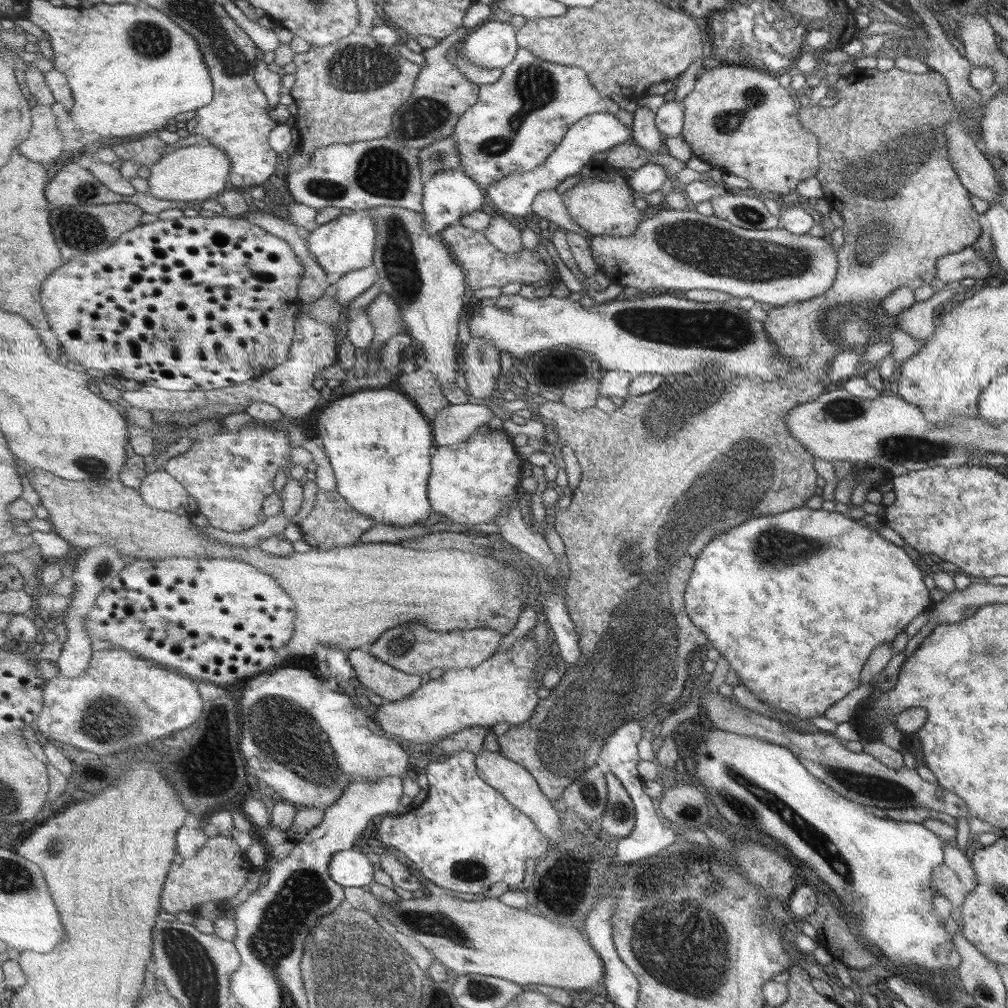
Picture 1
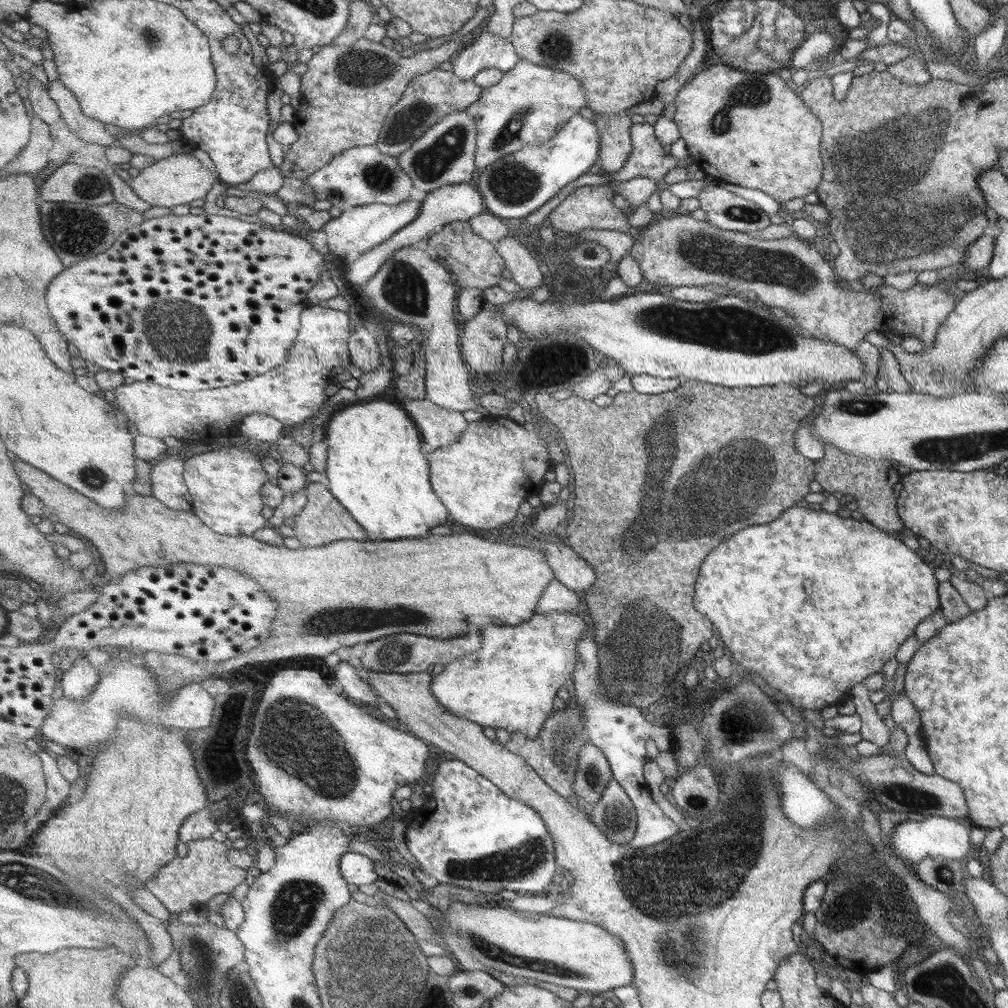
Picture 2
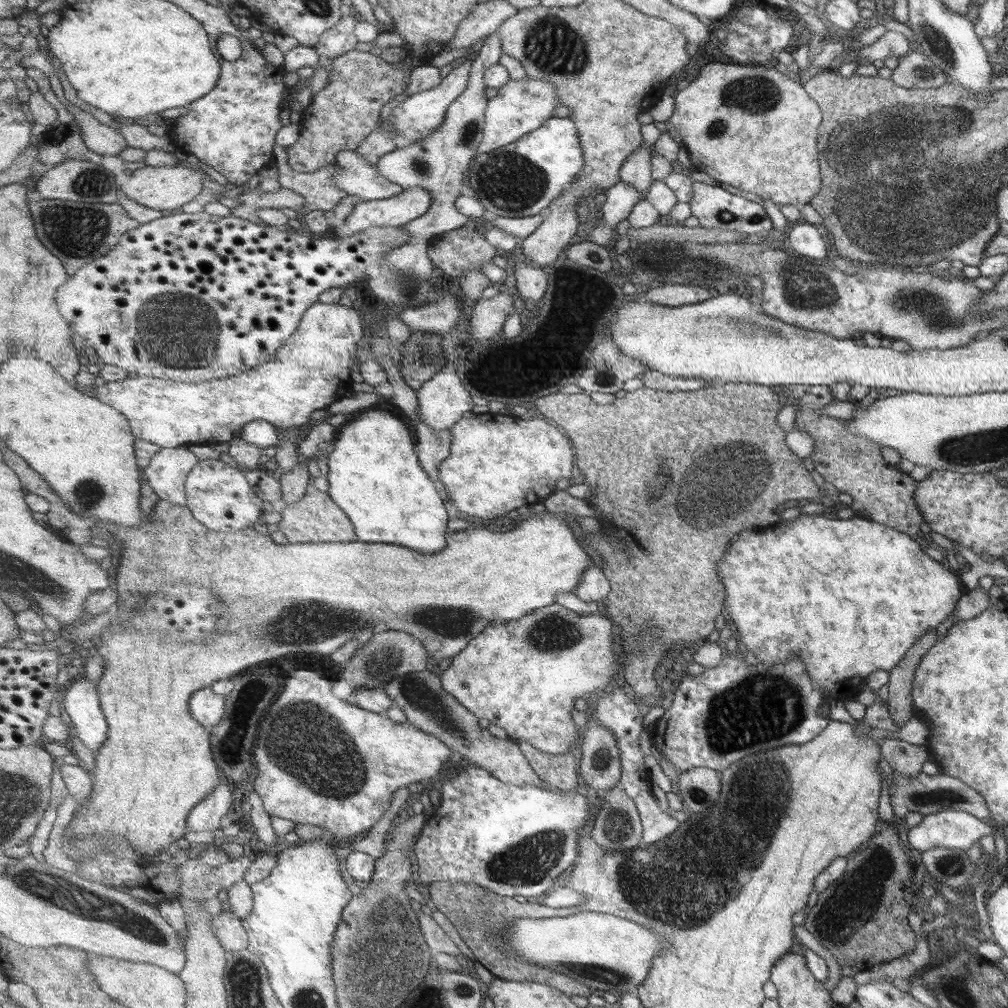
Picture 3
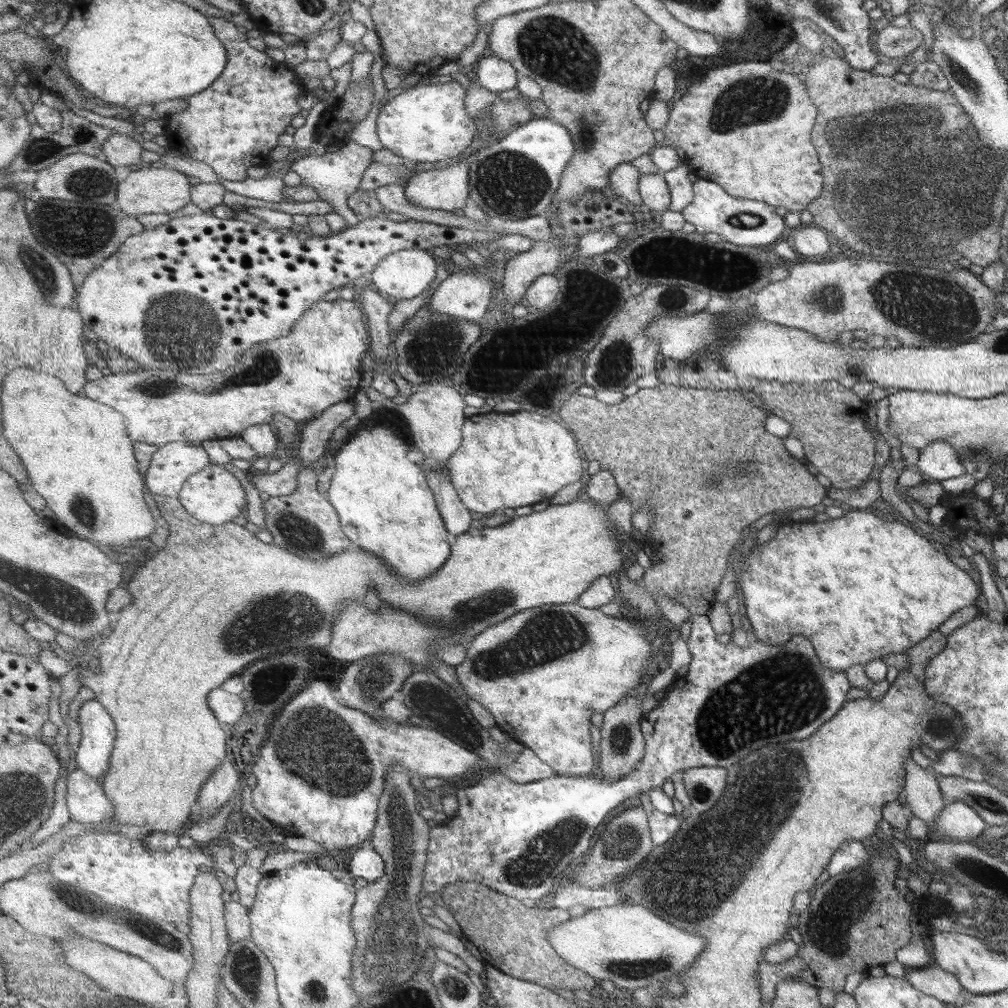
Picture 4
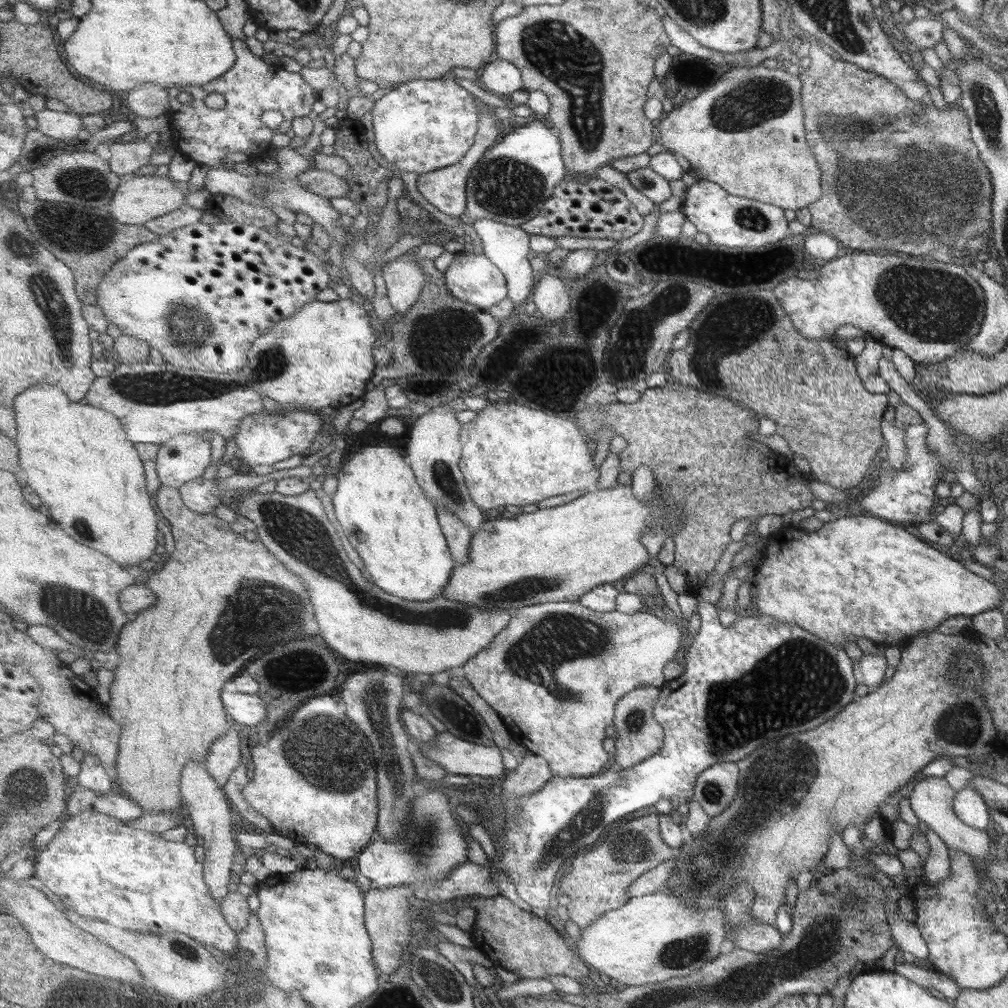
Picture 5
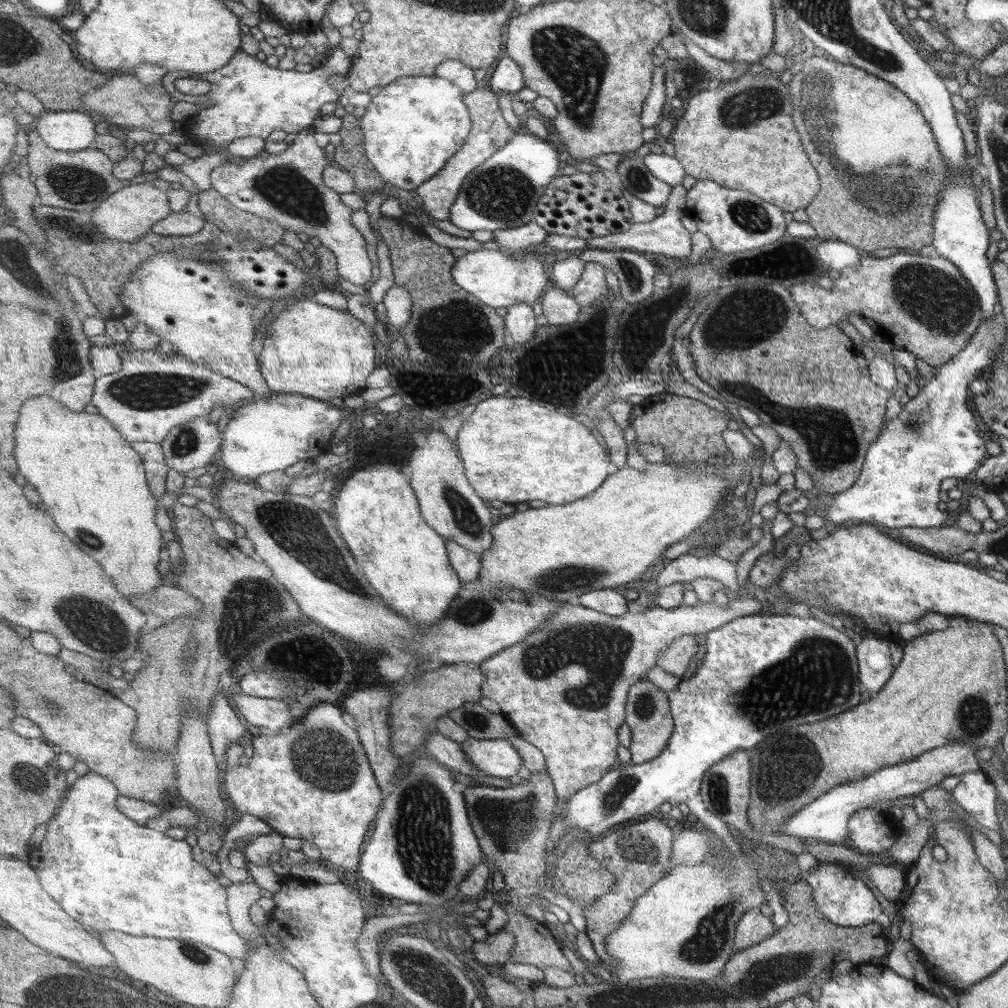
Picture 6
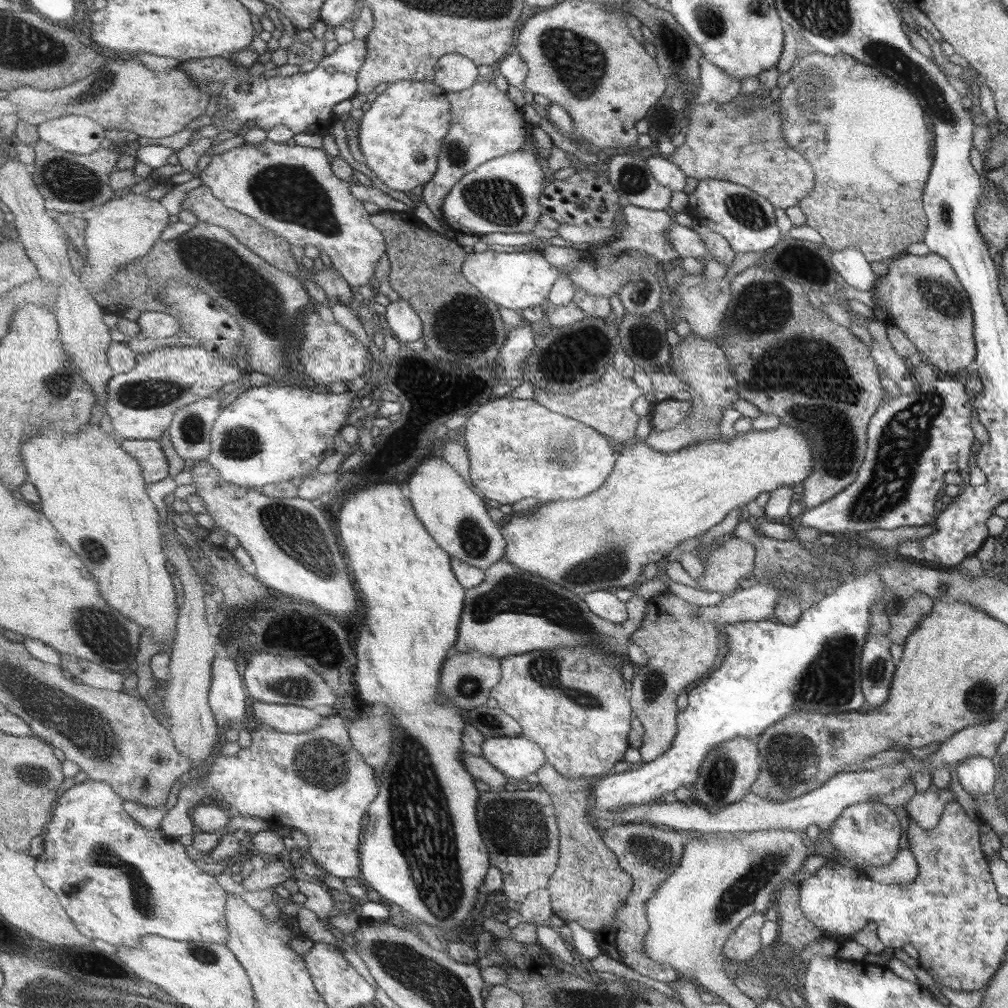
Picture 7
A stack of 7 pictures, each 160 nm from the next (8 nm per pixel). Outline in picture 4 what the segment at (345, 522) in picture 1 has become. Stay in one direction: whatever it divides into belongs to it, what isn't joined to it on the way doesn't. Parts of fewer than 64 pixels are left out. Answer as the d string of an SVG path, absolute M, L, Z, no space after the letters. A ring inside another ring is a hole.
M318 467L303 468L299 471L299 484L294 494L290 496L271 497L263 503L265 510L265 526L264 528L271 532L273 543L281 548L287 548L289 552L295 552L304 559L326 559L332 557L337 552L347 550L354 542L347 538L346 532L342 527L342 520L334 504L327 499L326 494L321 494L317 488L317 473L320 471Z

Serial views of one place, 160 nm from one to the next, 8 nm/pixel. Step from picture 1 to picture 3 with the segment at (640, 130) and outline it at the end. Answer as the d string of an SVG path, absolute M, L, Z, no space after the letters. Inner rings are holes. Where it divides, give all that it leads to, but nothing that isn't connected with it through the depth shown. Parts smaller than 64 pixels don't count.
M654 121L644 124L642 126L644 143L626 160L620 172L622 181L636 186L636 189L644 196L656 181L653 178L652 160L656 150L656 142L662 134L663 132L655 126Z

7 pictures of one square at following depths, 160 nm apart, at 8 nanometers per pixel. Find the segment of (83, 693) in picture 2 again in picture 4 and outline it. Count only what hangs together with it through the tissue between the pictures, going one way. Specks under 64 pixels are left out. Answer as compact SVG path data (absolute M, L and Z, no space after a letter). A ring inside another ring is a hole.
M99 700L83 702L78 711L82 741L77 751L76 763L97 780L109 772L112 752L118 736L116 723Z

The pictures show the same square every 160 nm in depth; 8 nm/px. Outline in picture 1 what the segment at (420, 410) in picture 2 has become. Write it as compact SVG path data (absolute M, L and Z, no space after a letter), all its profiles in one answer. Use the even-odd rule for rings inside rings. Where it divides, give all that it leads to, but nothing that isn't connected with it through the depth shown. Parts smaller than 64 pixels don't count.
M485 403L452 404L451 406L440 410L437 418L435 420L431 420L436 440L435 446L437 448L447 447L465 442L466 440L469 440L475 434L475 431L479 430L481 426L489 424L489 422L495 418L498 418L495 415L495 410L491 410L491 407L488 407Z

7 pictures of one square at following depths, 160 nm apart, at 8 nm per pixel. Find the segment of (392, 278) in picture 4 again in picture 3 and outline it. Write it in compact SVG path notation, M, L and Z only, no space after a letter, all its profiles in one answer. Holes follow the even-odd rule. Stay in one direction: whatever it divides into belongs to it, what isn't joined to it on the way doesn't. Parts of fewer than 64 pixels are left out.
M499 31L487 35L478 46L474 56L473 68L470 74L469 88L447 109L446 119L437 131L433 131L425 140L406 145L385 154L378 162L378 171L392 183L400 184L404 189L419 186L426 188L432 196L430 211L407 224L405 229L411 234L411 240L395 250L386 258L383 264L391 265L397 276L405 278L421 278L429 282L433 276L434 262L428 251L436 237L444 233L472 225L471 218L459 213L456 200L461 196L463 188L468 184L467 175L472 167L478 148L484 141L486 114L489 100L485 96L485 73L488 68L500 62L504 55L504 46Z

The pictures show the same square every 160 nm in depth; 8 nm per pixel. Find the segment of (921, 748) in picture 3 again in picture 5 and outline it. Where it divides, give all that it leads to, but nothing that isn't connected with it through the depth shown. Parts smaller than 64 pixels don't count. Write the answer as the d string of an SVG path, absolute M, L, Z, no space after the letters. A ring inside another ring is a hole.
M927 775L921 777L910 790L908 794L910 808L915 818L918 819L919 825L935 832L935 835L944 842L949 850L959 850L977 860L985 860L989 850L989 836L984 831L977 831L961 823L954 815L952 800L955 793L956 791L945 782L943 777Z

